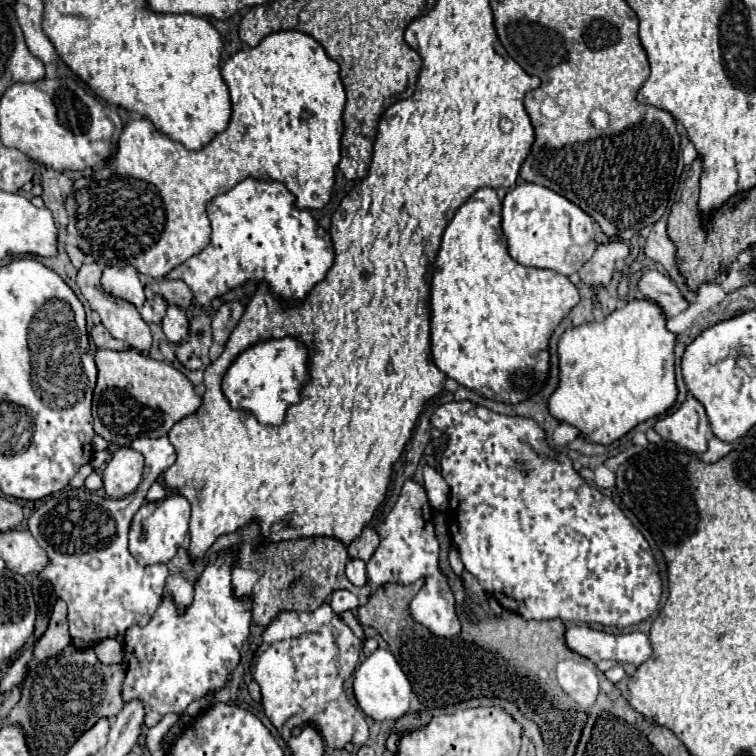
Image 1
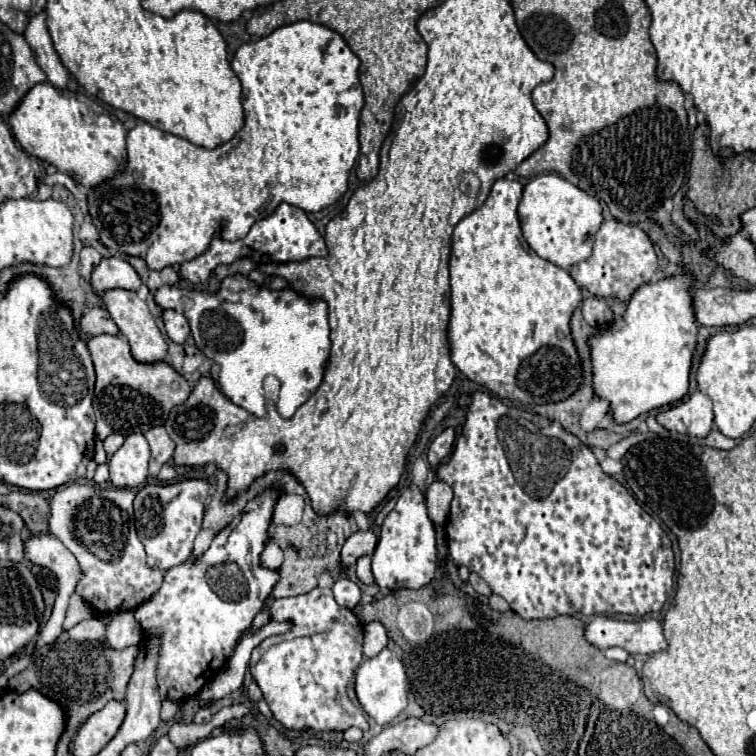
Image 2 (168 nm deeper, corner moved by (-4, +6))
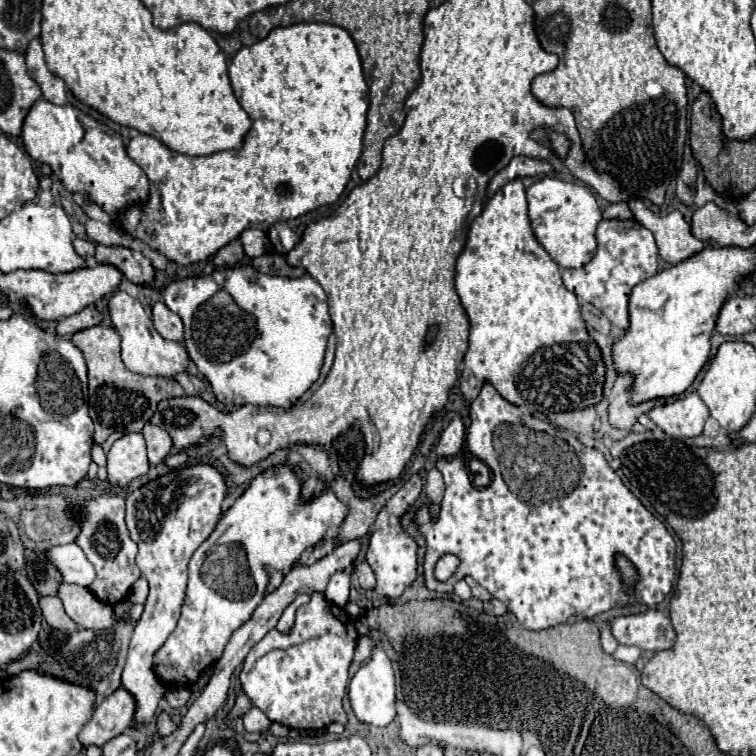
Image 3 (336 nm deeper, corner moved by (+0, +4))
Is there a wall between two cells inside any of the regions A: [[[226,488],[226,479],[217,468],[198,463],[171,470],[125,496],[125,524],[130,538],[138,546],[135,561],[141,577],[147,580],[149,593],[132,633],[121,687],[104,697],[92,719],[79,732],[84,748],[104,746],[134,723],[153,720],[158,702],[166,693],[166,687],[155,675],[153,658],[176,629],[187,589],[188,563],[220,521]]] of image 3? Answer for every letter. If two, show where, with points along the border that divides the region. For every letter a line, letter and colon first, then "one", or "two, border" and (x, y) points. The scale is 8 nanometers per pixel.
A: two, border (121, 687), (135, 699), (134, 722)

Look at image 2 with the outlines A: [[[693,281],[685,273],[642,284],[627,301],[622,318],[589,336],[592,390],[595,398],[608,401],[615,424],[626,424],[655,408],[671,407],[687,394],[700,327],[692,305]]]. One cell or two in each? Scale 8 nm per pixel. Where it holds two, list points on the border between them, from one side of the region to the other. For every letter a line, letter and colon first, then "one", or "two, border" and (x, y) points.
A: one

